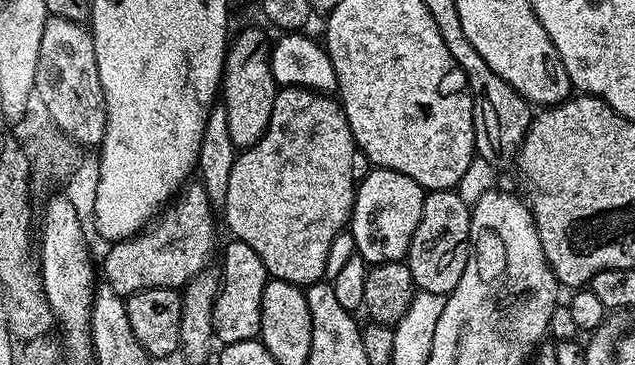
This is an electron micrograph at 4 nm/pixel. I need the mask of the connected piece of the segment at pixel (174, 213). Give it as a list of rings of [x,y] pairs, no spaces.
[[[190,181],[187,182],[186,186],[182,188],[181,191],[178,192],[176,198],[147,226],[145,229],[138,232],[136,235],[130,236],[129,239],[119,239],[117,241],[111,242],[109,244],[110,252],[107,253],[106,257],[103,259],[103,267],[101,263],[100,271],[102,271],[106,277],[104,279],[105,286],[108,286],[120,296],[131,295],[132,293],[136,293],[140,289],[152,289],[153,287],[173,287],[175,289],[181,289],[186,286],[186,284],[190,283],[191,280],[195,279],[196,276],[202,274],[203,271],[207,270],[211,266],[210,258],[215,258],[216,255],[216,247],[214,251],[214,211],[216,211],[215,204],[211,203],[210,198],[208,197],[208,193],[206,192],[206,188],[202,185],[201,182],[198,181]]]

